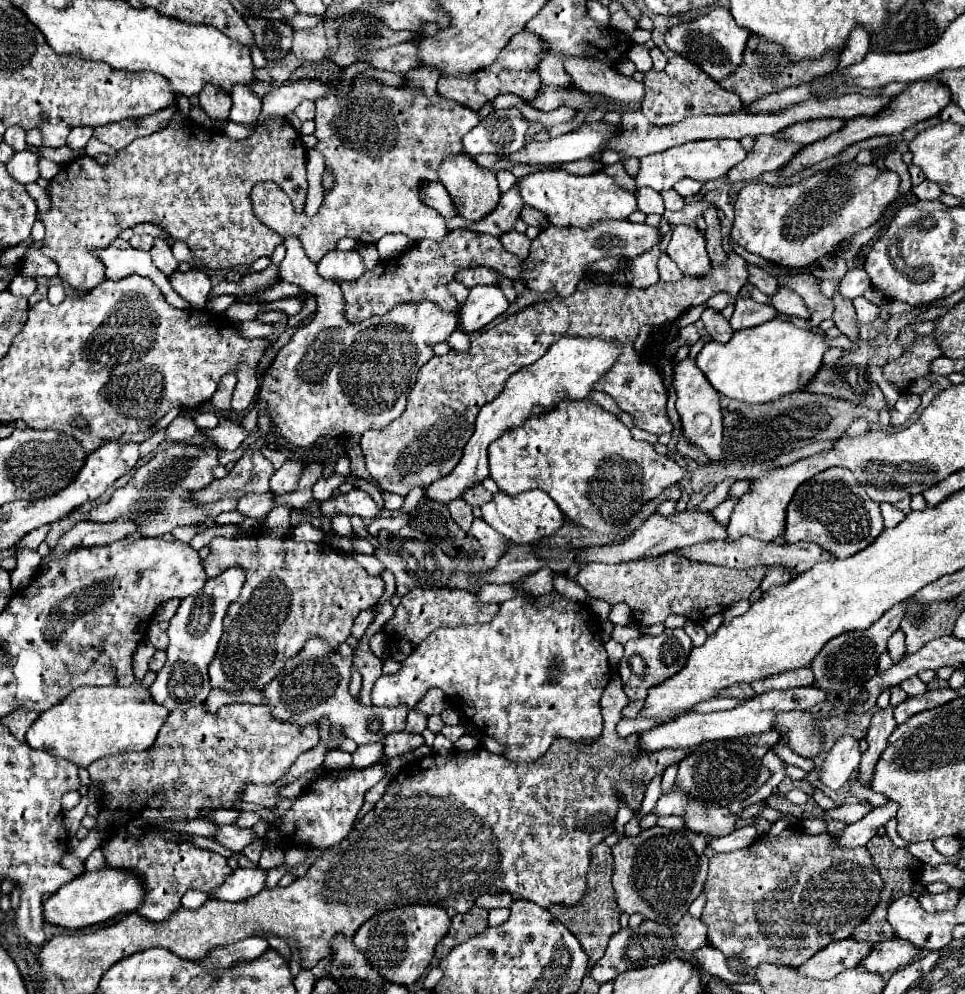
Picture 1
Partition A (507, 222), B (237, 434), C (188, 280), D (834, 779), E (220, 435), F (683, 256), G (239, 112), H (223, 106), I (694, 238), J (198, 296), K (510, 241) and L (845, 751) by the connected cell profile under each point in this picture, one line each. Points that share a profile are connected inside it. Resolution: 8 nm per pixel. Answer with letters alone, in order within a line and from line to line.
A
B E
C J
D L
F I
G
H
K

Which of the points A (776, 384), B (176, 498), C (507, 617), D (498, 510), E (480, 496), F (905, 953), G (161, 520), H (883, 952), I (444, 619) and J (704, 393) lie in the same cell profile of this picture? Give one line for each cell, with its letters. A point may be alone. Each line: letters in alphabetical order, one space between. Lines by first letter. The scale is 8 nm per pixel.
A
B G
C
D
E
F H
I
J

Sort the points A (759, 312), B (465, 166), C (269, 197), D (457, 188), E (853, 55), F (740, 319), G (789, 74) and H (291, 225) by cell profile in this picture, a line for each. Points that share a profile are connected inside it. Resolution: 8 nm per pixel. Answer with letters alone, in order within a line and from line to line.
A F
B D
C H
E
G

